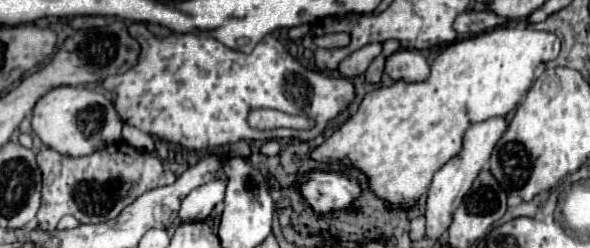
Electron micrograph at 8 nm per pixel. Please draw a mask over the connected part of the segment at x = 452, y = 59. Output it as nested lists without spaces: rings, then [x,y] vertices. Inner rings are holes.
[[[502,26],[502,28],[496,28],[492,32],[486,32],[486,34],[478,34],[474,38],[466,38],[466,40],[460,40],[460,42],[454,42],[450,44],[446,50],[440,52],[440,56],[434,60],[432,64],[432,72],[430,76],[424,80],[424,82],[416,82],[416,84],[406,84],[406,82],[394,82],[392,86],[388,88],[378,88],[370,94],[364,96],[358,112],[354,116],[350,116],[328,140],[324,140],[318,148],[314,148],[310,152],[310,158],[312,160],[318,160],[318,162],[324,162],[324,164],[344,164],[344,166],[354,166],[358,168],[362,174],[366,174],[368,178],[368,186],[370,190],[382,198],[384,202],[390,204],[390,208],[412,208],[418,204],[420,196],[428,192],[428,186],[430,186],[430,180],[434,176],[436,170],[440,170],[450,158],[454,158],[460,150],[462,150],[462,136],[464,132],[468,130],[470,124],[476,124],[476,122],[484,122],[488,118],[494,118],[494,116],[506,116],[512,108],[516,108],[516,104],[524,98],[524,94],[528,92],[528,88],[532,86],[534,82],[534,66],[542,64],[542,62],[548,62],[548,60],[554,60],[560,52],[560,40],[556,34],[552,32],[542,32],[542,30],[530,30],[526,26]]]

